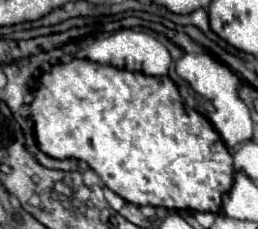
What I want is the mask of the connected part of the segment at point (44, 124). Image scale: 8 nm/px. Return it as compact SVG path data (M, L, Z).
M72 59L70 63L60 63L54 65L50 73L42 73L40 75L40 89L34 91L34 101L30 103L30 117L34 121L34 129L36 129L36 141L38 147L56 159L80 159L84 163L88 163L88 167L92 167L98 177L104 181L104 185L108 189L112 189L116 195L120 195L122 199L126 199L128 203L134 205L152 205L152 207L166 207L170 211L200 211L200 213L220 213L222 209L222 195L228 193L234 185L234 161L232 155L228 151L228 147L224 145L222 137L216 133L216 129L210 125L208 119L204 119L198 111L190 109L180 93L178 87L174 85L174 81L170 77L148 77L144 73L132 73L132 71L122 71L116 69L112 65L96 65L88 59Z

